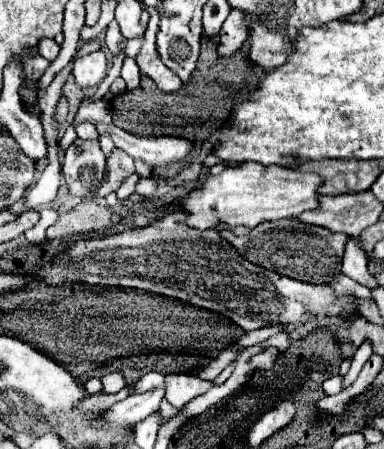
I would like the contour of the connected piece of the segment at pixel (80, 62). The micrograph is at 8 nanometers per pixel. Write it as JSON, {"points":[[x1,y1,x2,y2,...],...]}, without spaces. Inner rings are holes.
{"points":[[93,51,73,61,73,77,81,89,95,87,97,83,101,83,105,75,107,75,107,57,103,51]]}

